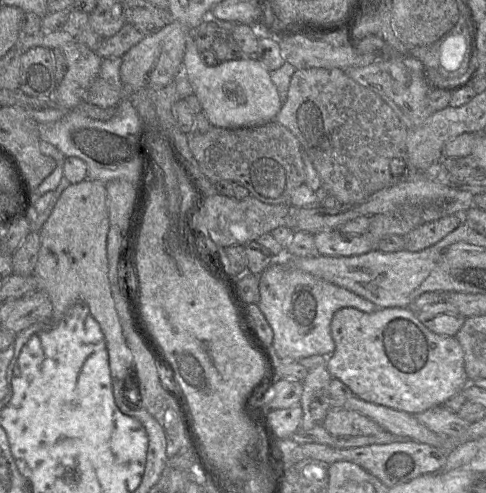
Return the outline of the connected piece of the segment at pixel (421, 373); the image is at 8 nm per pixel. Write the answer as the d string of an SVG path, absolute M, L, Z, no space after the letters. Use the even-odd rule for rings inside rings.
M341 308L334 313L330 329L335 349L326 359L326 369L332 378L340 380L366 402L416 415L443 405L469 384L464 351L456 338L434 334L408 308L384 308L371 313Z

